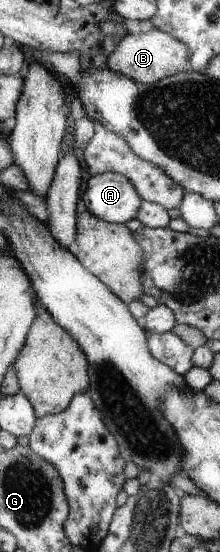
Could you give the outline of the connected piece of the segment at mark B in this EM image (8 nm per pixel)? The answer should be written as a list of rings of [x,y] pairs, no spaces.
[[[160,29],[150,30],[145,34],[127,34],[116,44],[114,51],[108,56],[108,69],[132,78],[141,84],[159,83],[166,77],[180,72],[191,71],[189,50],[186,46]]]

